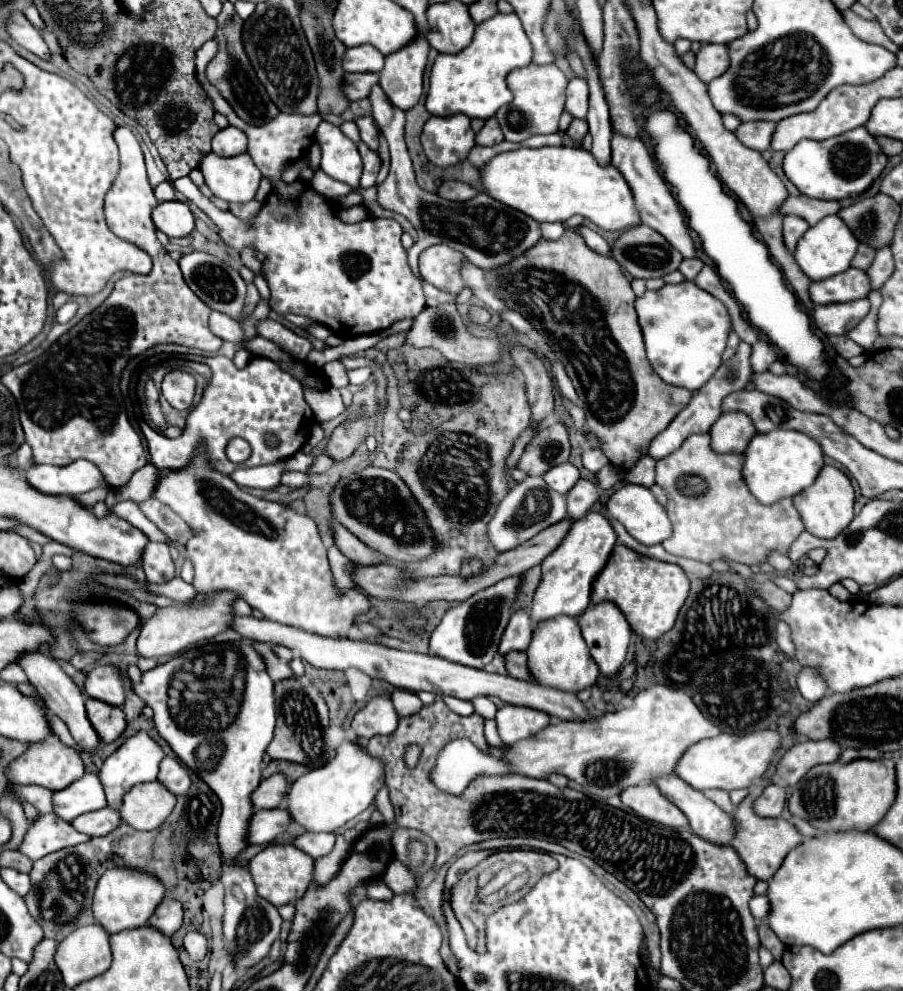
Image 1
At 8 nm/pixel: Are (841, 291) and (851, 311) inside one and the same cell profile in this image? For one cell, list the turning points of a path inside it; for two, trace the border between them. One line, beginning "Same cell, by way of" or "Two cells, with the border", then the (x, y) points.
Two cells, with the border (816, 305), (845, 303), (860, 300), (863, 298), (868, 298)

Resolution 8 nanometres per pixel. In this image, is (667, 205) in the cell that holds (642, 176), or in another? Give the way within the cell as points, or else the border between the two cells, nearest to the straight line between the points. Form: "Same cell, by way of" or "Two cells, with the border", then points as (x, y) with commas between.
Same cell, by way of (654, 188)

